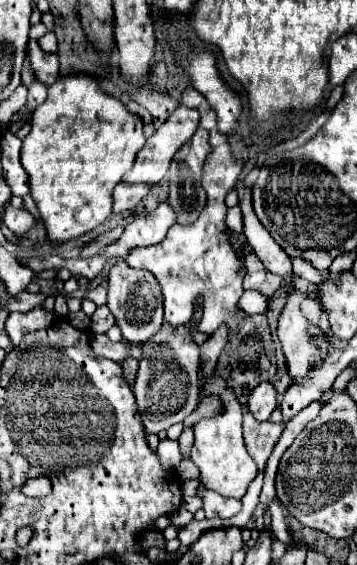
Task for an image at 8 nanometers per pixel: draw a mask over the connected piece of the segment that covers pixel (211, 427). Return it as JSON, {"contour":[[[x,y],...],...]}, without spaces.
{"contour":[[[212,376],[200,390],[208,392],[208,394],[220,394],[224,404],[226,404],[226,412],[222,416],[204,418],[198,424],[194,424],[196,440],[194,440],[194,446],[192,446],[192,452],[190,452],[192,462],[200,468],[200,482],[208,490],[214,490],[214,492],[222,494],[224,498],[238,498],[240,500],[246,494],[248,484],[258,474],[256,462],[246,452],[246,446],[244,446],[244,440],[242,440],[242,410],[240,410],[240,402],[236,400],[232,388],[220,376]]]}

